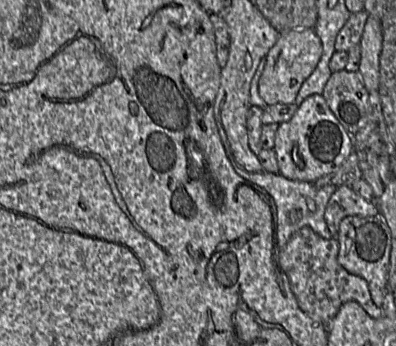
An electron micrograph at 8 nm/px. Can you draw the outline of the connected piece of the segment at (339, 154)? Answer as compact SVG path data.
M321 94L307 97L289 121L279 124L273 150L279 174L290 180L314 183L333 172L354 151L353 137L335 117Z

